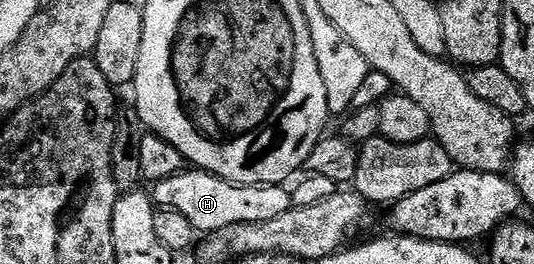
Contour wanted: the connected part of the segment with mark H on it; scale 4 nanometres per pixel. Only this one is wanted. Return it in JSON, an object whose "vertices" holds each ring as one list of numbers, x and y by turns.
{"vertices":[[186,170,152,185,151,199,157,208,179,210,198,234,212,234,227,226,271,222,293,207,293,193,280,184,233,184,212,172]]}

